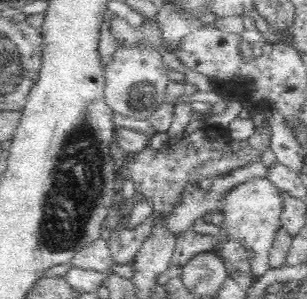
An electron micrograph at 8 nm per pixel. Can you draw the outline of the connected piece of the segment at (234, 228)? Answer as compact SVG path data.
M253 178L239 184L225 196L223 228L227 236L240 242L251 264L251 276L258 278L270 269L269 257L279 229L283 227L283 191L269 178Z

